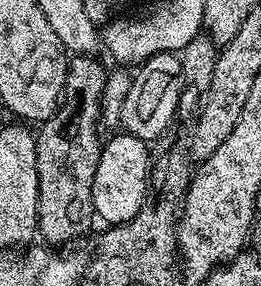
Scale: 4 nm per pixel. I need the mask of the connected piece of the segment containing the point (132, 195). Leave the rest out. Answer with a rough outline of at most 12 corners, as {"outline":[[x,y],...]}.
{"outline":[[116,133],[100,149],[92,204],[104,225],[142,209],[149,144]]}

